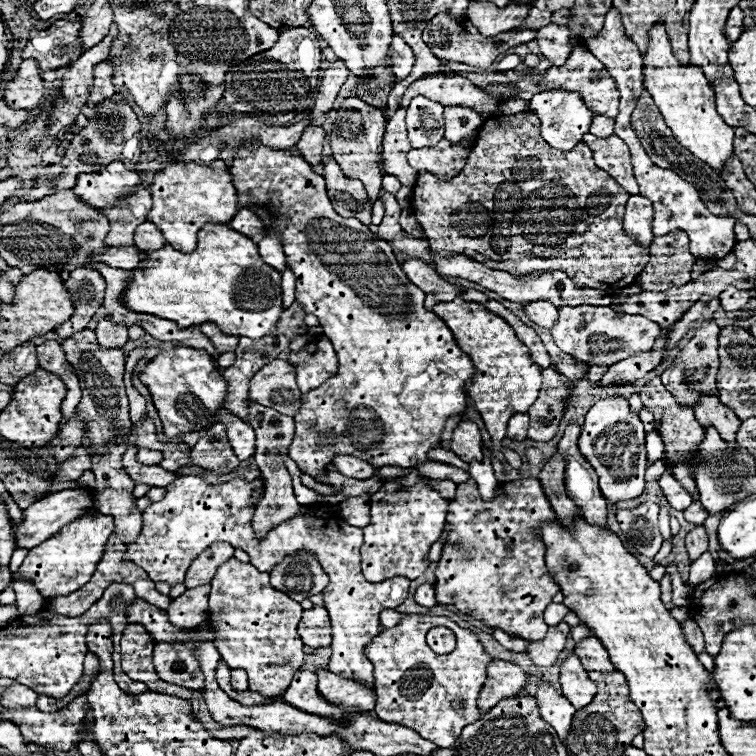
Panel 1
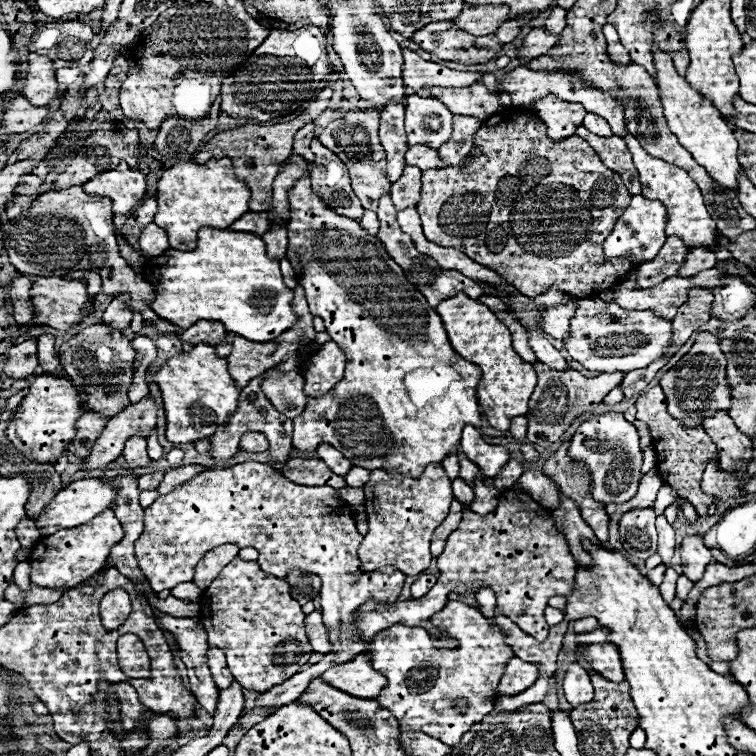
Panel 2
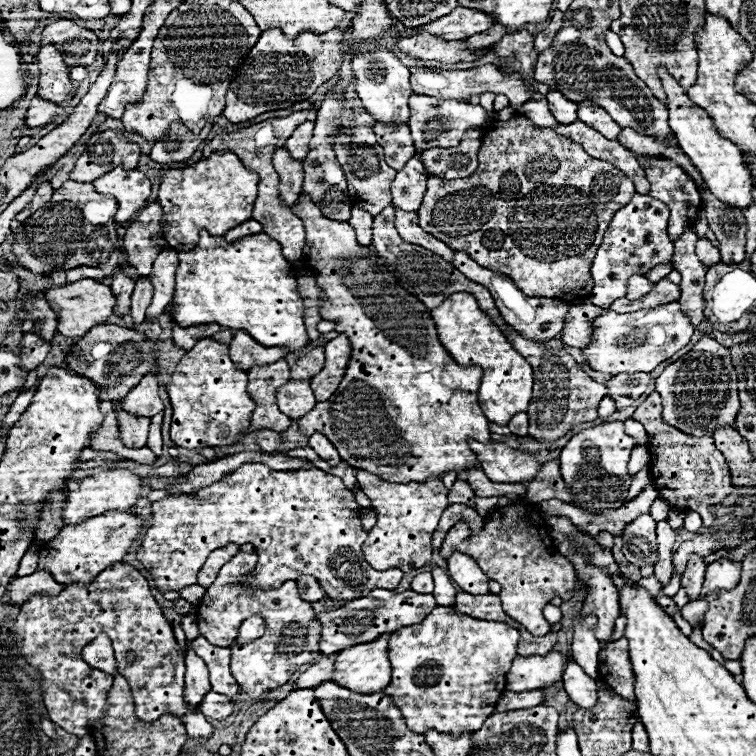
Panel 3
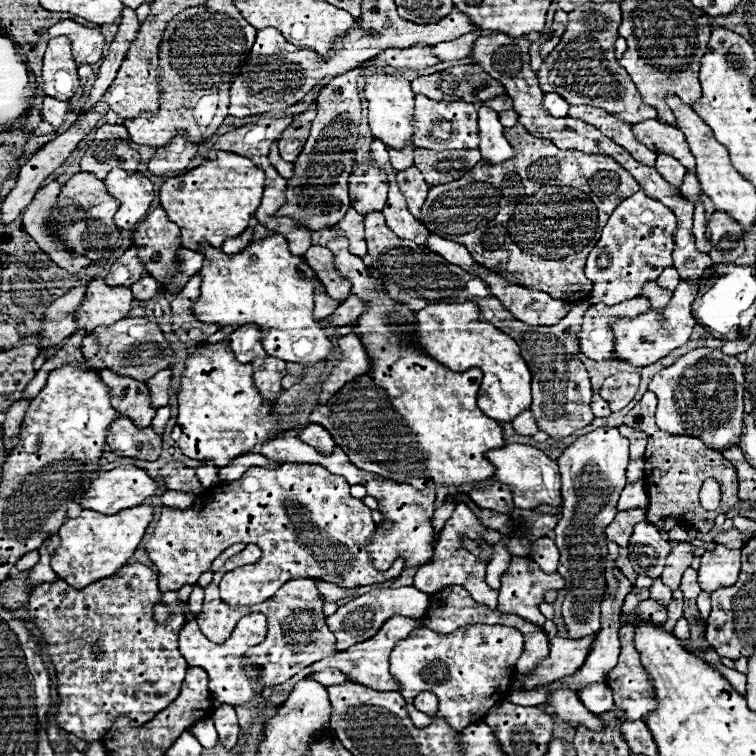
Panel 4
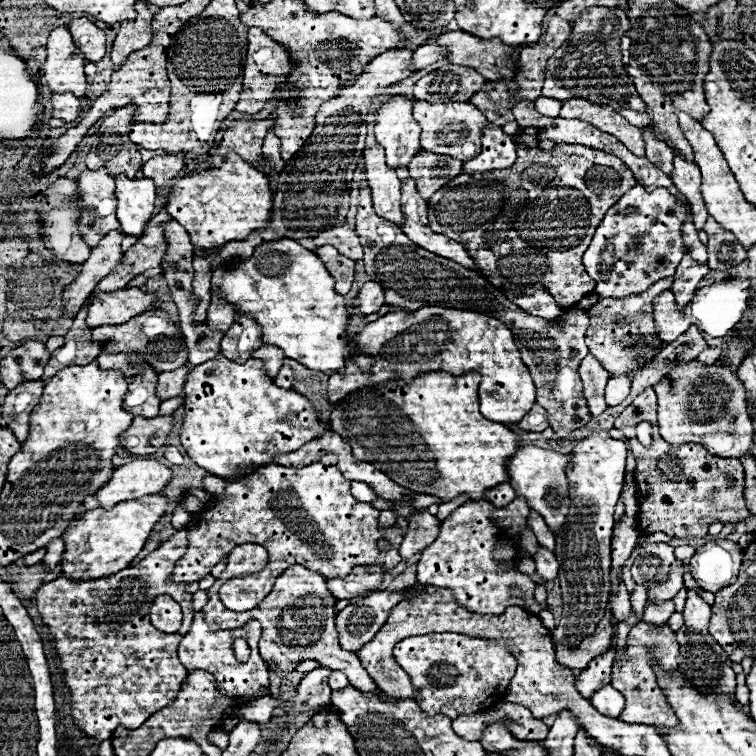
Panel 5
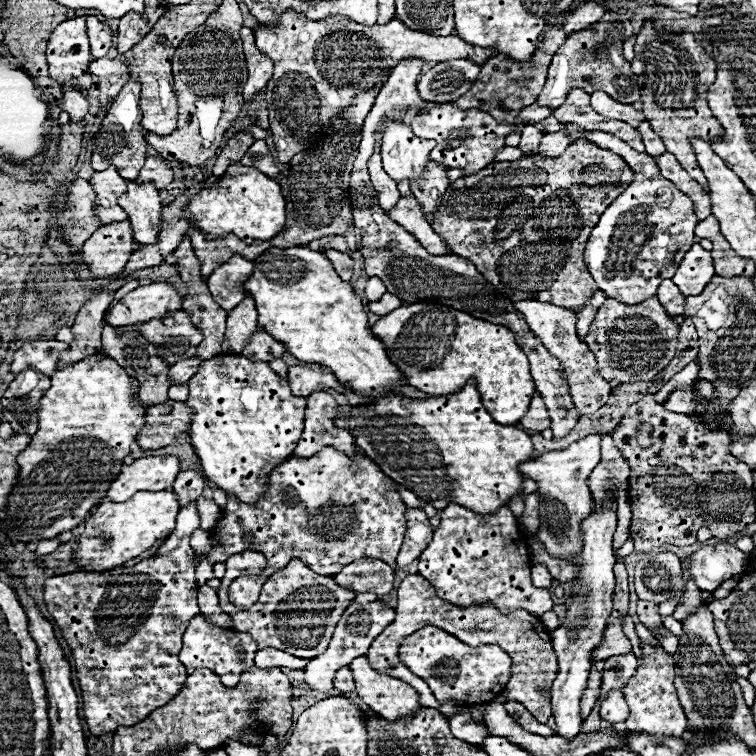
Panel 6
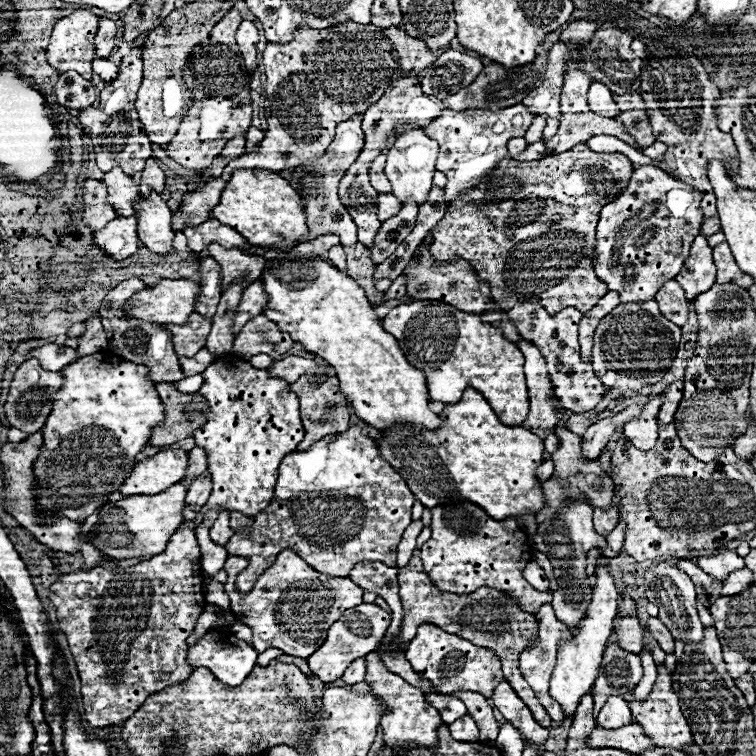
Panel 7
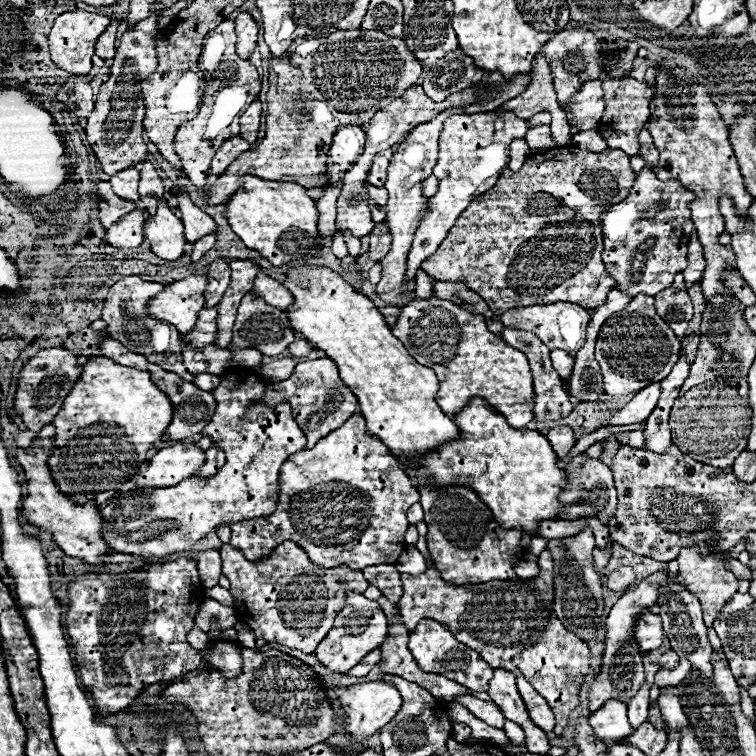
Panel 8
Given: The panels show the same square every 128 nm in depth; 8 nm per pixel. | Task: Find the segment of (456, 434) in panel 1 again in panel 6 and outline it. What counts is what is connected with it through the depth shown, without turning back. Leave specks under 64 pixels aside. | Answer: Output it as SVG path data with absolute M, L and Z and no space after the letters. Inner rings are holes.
M592 434L586 436L580 442L570 444L564 450L548 450L542 456L536 456L532 460L524 460L520 464L520 474L524 478L536 480L538 482L538 494L540 494L540 532L536 534L536 538L546 546L546 550L562 560L570 560L574 554L578 554L582 550L582 538L580 538L580 520L584 520L584 516L590 514L590 490L588 490L588 476L590 472L596 468L596 464L600 462L600 434Z

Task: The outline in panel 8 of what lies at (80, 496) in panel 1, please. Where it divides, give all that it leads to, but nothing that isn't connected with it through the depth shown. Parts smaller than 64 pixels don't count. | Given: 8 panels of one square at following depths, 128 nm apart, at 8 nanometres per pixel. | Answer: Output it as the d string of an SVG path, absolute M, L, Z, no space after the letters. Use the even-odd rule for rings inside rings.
M174 444L162 448L148 462L148 468L136 476L136 488L168 488L192 478L204 464L204 452L196 444Z

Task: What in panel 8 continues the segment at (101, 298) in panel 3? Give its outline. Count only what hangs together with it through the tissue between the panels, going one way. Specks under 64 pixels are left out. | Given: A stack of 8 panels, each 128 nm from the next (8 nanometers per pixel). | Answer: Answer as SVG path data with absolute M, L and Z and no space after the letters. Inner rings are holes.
M188 276L166 284L162 292L150 298L148 314L176 326L178 332L188 334L196 324L198 312L204 308L206 282L206 276Z

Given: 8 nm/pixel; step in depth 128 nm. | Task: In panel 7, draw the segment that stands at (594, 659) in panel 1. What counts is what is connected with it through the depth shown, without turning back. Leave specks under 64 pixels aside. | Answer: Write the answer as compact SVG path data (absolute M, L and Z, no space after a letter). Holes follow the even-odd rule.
M662 664L658 666L658 678L656 684L652 686L652 692L648 694L646 700L638 700L634 694L624 694L624 700L630 704L632 710L632 720L634 724L640 724L644 728L644 734L652 738L654 746L666 746L666 748L684 748L692 744L692 732L688 728L688 722L684 720L684 714L678 704L678 696L672 692L672 678L668 668Z

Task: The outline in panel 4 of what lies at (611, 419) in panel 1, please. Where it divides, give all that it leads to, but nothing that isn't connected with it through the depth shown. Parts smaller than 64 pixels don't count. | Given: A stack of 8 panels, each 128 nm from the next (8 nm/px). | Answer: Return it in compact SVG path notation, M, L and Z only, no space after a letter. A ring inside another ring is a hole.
M598 428L594 432L578 436L556 460L560 466L560 476L562 476L562 516L558 526L554 528L554 540L560 550L560 564L558 572L566 580L566 598L562 604L562 616L566 622L568 636L572 640L580 640L584 636L592 636L600 630L600 602L602 594L606 588L606 536L604 530L606 526L614 520L618 508L618 498L626 486L626 466L628 466L628 440L620 436L618 428Z

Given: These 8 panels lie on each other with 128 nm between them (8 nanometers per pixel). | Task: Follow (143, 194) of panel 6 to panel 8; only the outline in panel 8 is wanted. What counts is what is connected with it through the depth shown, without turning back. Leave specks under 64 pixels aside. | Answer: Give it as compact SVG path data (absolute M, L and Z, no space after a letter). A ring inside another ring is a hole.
M160 202L158 212L144 222L144 236L150 240L150 248L158 258L178 260L184 254L184 226L164 202Z

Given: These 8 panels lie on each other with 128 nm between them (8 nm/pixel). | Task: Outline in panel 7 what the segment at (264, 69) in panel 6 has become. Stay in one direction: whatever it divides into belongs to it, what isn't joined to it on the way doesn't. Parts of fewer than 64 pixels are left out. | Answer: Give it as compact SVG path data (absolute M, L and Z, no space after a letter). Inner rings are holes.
M244 20L240 24L238 32L236 32L236 42L238 42L240 52L244 56L248 72L254 74L254 70L258 70L258 66L260 66L258 64L258 48L256 48L256 44L258 44L258 30L256 30L256 26L252 22Z

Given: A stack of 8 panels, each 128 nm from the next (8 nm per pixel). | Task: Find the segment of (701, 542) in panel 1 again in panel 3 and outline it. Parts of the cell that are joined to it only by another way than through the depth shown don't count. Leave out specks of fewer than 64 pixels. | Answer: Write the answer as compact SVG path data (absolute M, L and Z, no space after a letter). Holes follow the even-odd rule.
M692 554L692 556L690 556L688 566L686 566L684 574L682 574L682 586L686 588L690 600L696 600L696 596L700 594L706 566L708 566L708 562L704 562L702 556L698 556L698 554Z

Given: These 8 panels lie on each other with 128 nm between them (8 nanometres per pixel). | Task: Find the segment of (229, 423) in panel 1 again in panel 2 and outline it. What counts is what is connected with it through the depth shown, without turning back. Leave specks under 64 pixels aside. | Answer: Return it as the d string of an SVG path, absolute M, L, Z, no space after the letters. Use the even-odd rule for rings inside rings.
M246 432L240 440L240 450L244 452L264 452L268 448L268 440L258 432Z

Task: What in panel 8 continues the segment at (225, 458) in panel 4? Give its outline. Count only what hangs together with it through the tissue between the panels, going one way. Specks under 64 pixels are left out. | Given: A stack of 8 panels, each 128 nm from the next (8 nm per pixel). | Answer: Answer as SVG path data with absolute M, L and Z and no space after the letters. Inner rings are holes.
M230 366L228 372L222 372L218 378L220 378L220 384L212 390L216 398L216 412L210 424L200 434L210 436L212 442L216 442L218 448L224 450L226 464L218 470L216 476L208 478L206 482L198 478L188 478L184 480L184 484L176 484L176 488L130 490L126 494L116 494L112 500L108 500L108 504L100 508L100 516L104 522L102 536L106 538L108 546L114 552L138 554L146 558L164 558L174 552L190 550L192 544L204 538L210 530L216 530L220 524L232 524L236 520L252 520L274 512L278 504L280 466L290 454L304 448L306 436L296 424L290 404L282 402L272 408L268 408L266 404L252 404L254 400L260 400L266 390L266 384L260 382L260 376L256 376L254 370Z

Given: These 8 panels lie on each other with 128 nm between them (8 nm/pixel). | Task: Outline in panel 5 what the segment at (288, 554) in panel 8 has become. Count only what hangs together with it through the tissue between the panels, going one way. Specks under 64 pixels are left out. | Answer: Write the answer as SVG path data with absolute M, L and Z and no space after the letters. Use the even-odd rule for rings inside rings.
M252 542L236 546L228 558L226 570L216 578L214 586L208 588L208 602L202 608L206 624L212 630L220 630L220 628L224 630L224 628L240 628L240 624L246 624L248 620L256 618L262 624L259 653L264 658L264 662L268 664L270 672L276 672L278 676L286 676L288 672L296 670L296 666L302 660L318 660L326 668L342 670L354 688L360 688L362 692L386 696L384 692L380 692L376 688L376 684L372 682L368 672L362 668L360 660L352 652L344 652L340 648L340 644L336 640L336 630L334 630L334 616L336 616L334 604L336 604L336 600L326 588L326 578L320 576L318 572L312 572L312 570L298 566L298 564L294 568L288 568L288 572L284 572L280 578L276 578L276 586L272 588L268 598L264 598L264 602L258 604L256 610L232 612L232 610L226 610L222 606L222 602L218 598L218 590L226 580L230 580L232 576L240 576L240 574L260 572L264 569L264 564L267 563L268 553L264 546L252 544Z

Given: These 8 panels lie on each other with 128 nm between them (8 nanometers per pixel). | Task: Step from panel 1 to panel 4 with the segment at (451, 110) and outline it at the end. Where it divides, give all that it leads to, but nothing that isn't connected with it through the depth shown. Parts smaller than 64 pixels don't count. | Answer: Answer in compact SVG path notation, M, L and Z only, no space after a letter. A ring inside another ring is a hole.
M426 148L414 150L414 164L416 168L420 168L430 186L458 180L460 176L470 172L474 164L480 162L480 158L480 150L476 148L452 152L432 152Z

